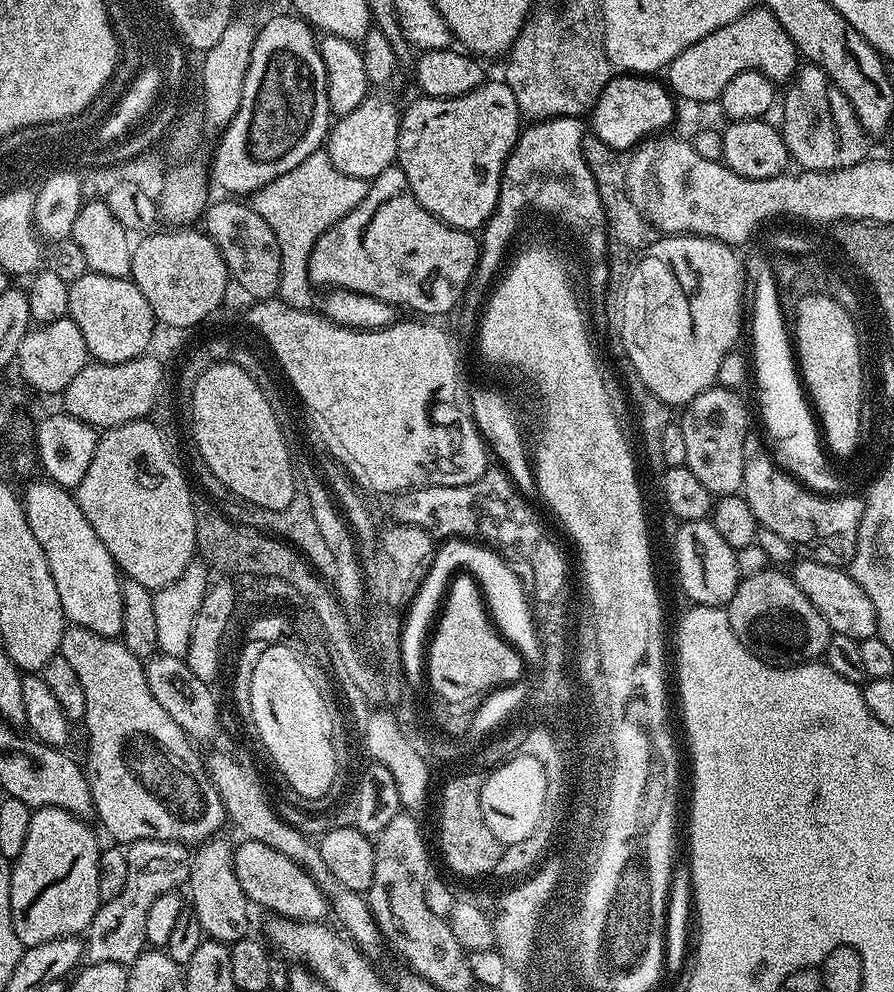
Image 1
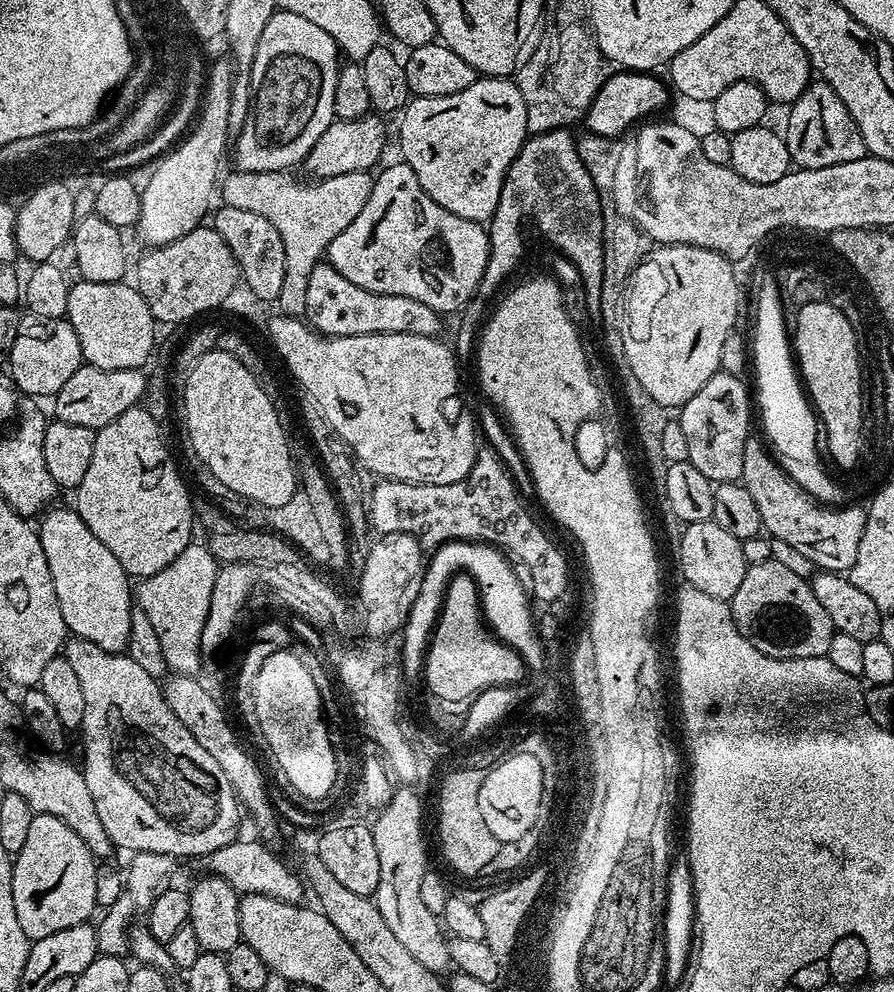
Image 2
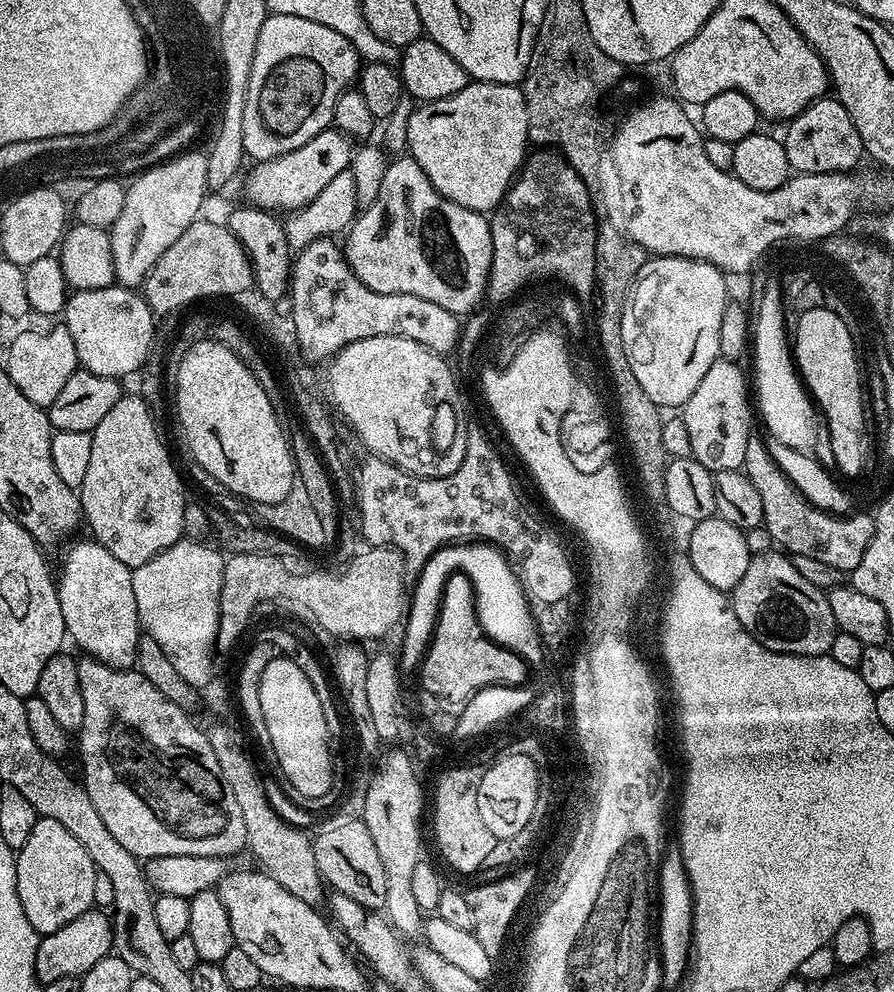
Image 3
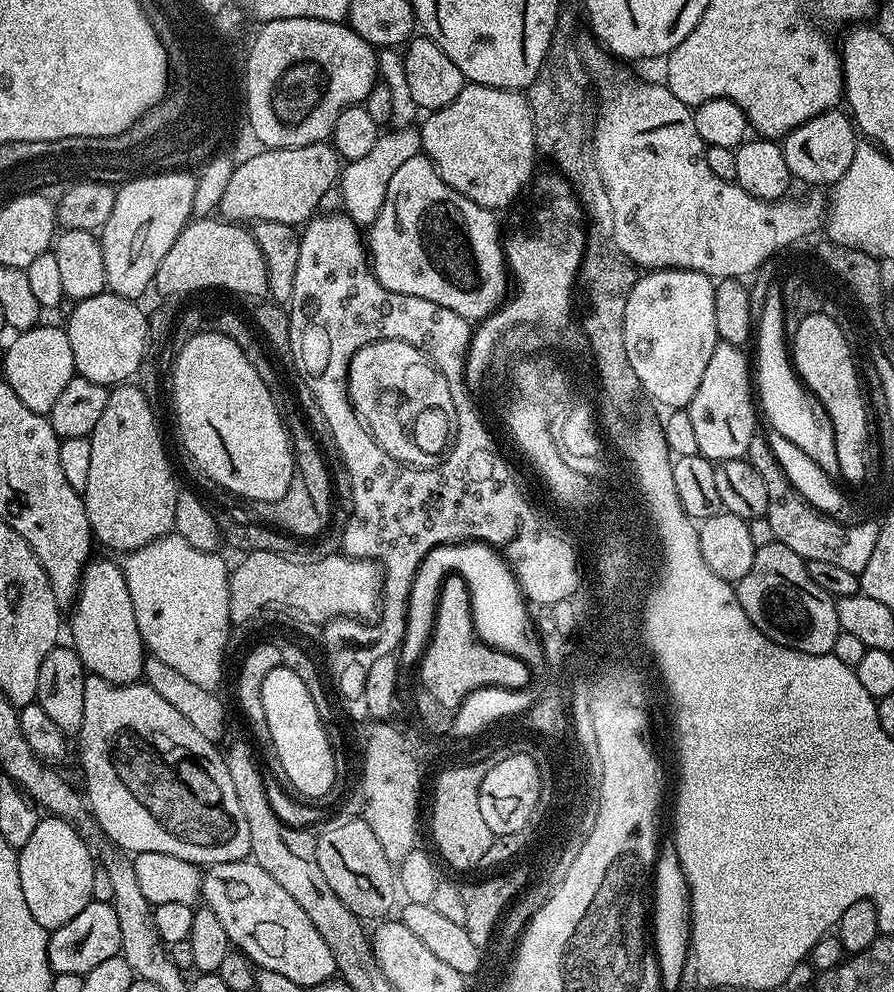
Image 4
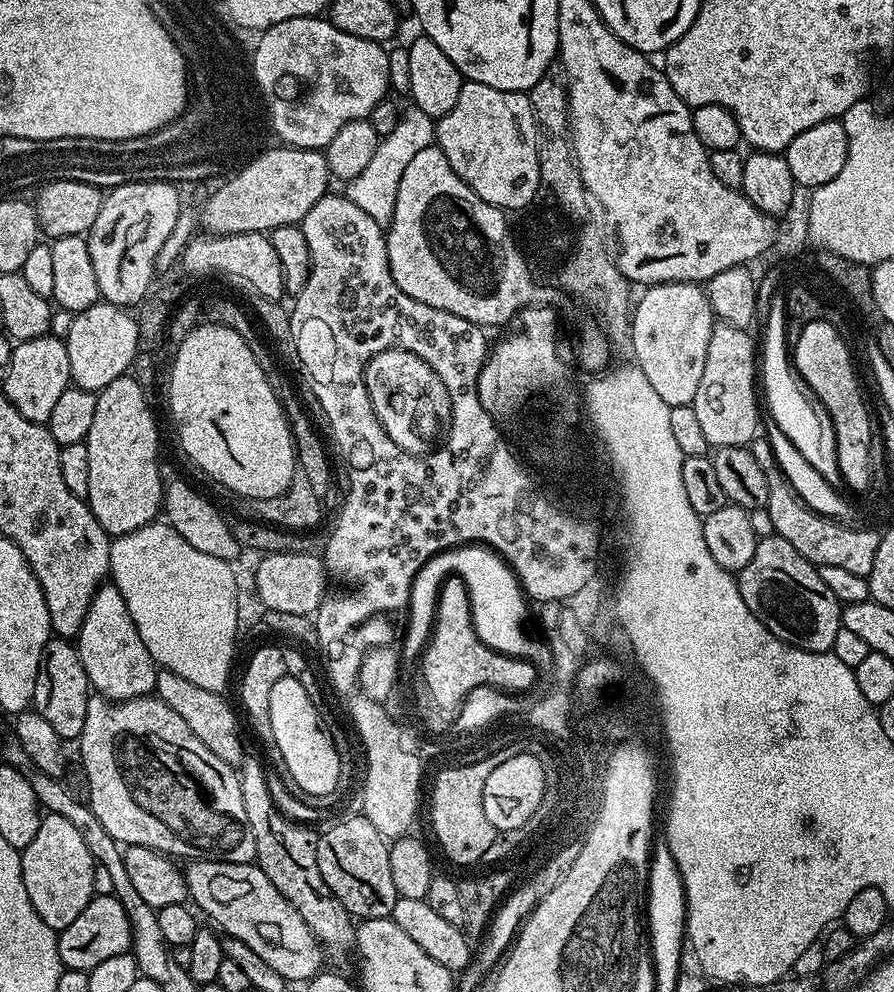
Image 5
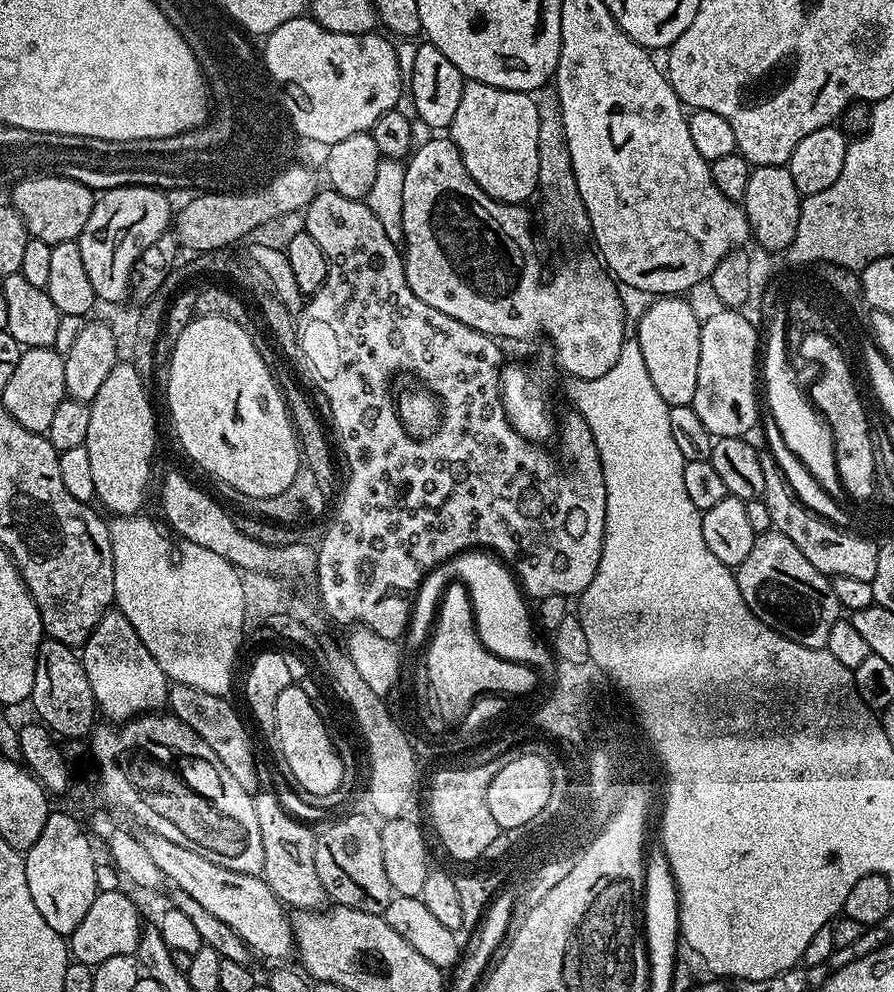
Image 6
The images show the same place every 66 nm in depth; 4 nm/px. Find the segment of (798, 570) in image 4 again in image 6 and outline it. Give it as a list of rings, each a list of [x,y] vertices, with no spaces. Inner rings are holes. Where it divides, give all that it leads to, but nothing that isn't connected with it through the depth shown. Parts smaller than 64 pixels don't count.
[[[775,530],[759,533],[754,546],[750,546],[750,554],[746,554],[746,559],[734,571],[738,590],[742,598],[746,598],[746,606],[750,606],[752,613],[762,618],[766,626],[790,638],[790,642],[798,642],[798,646],[827,648],[830,630],[842,616],[840,603],[832,589],[831,579],[814,570],[814,566],[810,566],[810,562],[802,555],[802,550],[798,550],[798,546],[794,546],[794,542],[786,538],[786,534]]]

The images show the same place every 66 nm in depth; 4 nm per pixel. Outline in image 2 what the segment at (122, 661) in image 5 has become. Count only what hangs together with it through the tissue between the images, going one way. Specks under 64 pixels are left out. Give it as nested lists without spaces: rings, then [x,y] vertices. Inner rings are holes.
[[[49,507],[39,517],[38,531],[40,533],[40,541],[42,542],[42,550],[46,554],[46,562],[50,566],[50,578],[54,582],[54,594],[58,594],[58,606],[62,610],[62,618],[66,622],[69,633],[78,638],[86,638],[86,642],[94,642],[94,646],[98,646],[107,652],[124,652],[128,647],[128,639],[130,638],[130,614],[134,607],[134,588],[133,585],[132,588],[128,585],[130,583],[129,574],[126,570],[122,570],[122,562],[118,562],[118,558],[114,558],[114,554],[110,554],[110,550],[106,550],[106,546],[102,546],[102,542],[98,542],[98,538],[94,538],[94,534],[90,534],[90,526],[86,526],[86,522],[82,522],[82,518],[76,512],[75,507],[56,507]]]

